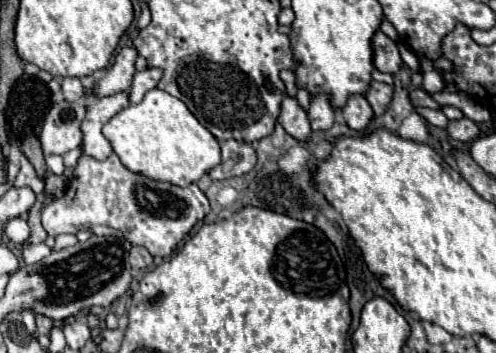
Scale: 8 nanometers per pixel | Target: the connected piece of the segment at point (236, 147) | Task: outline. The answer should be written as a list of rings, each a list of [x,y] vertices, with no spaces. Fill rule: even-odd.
[[[226,140],[226,142],[222,142],[220,148],[222,148],[222,162],[208,172],[208,176],[212,180],[244,176],[256,166],[256,152],[250,144]]]

